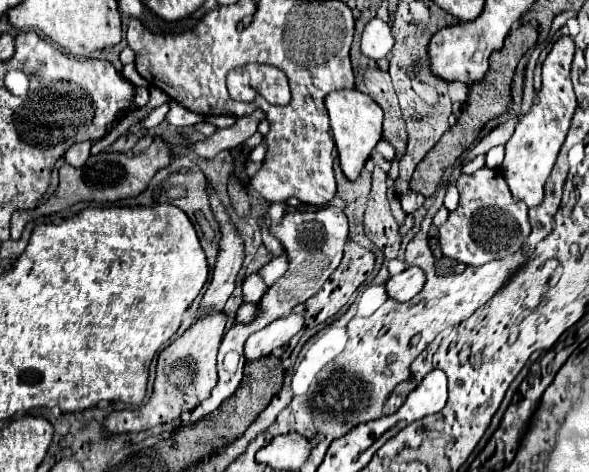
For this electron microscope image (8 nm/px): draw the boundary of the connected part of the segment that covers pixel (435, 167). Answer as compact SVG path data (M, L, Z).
M520 24L518 28L514 28L508 34L508 40L504 42L504 48L500 52L492 54L490 68L488 68L484 80L470 86L470 94L468 94L468 100L466 100L466 104L462 108L464 112L458 118L458 124L454 128L450 128L442 136L440 144L436 144L436 148L432 148L432 152L428 152L428 156L420 162L420 168L416 168L416 172L414 172L412 180L410 180L410 188L414 192L420 192L424 196L432 196L436 192L436 188L440 186L440 182L442 182L444 170L454 166L456 160L476 142L476 138L478 138L480 130L484 128L484 124L488 120L492 120L492 118L498 118L500 114L504 114L512 106L510 86L512 86L512 76L514 76L516 64L536 44L536 40L538 40L538 30L534 26L528 26L528 24Z

